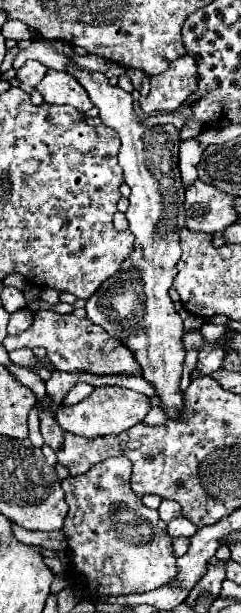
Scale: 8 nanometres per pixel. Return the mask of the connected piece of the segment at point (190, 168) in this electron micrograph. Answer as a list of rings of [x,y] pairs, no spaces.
[[[189,138],[189,140],[181,142],[181,150],[179,150],[179,172],[181,172],[181,180],[183,180],[185,188],[193,186],[193,182],[197,180],[195,166],[201,160],[205,148],[207,146],[201,144],[201,142],[197,142],[195,138]]]

